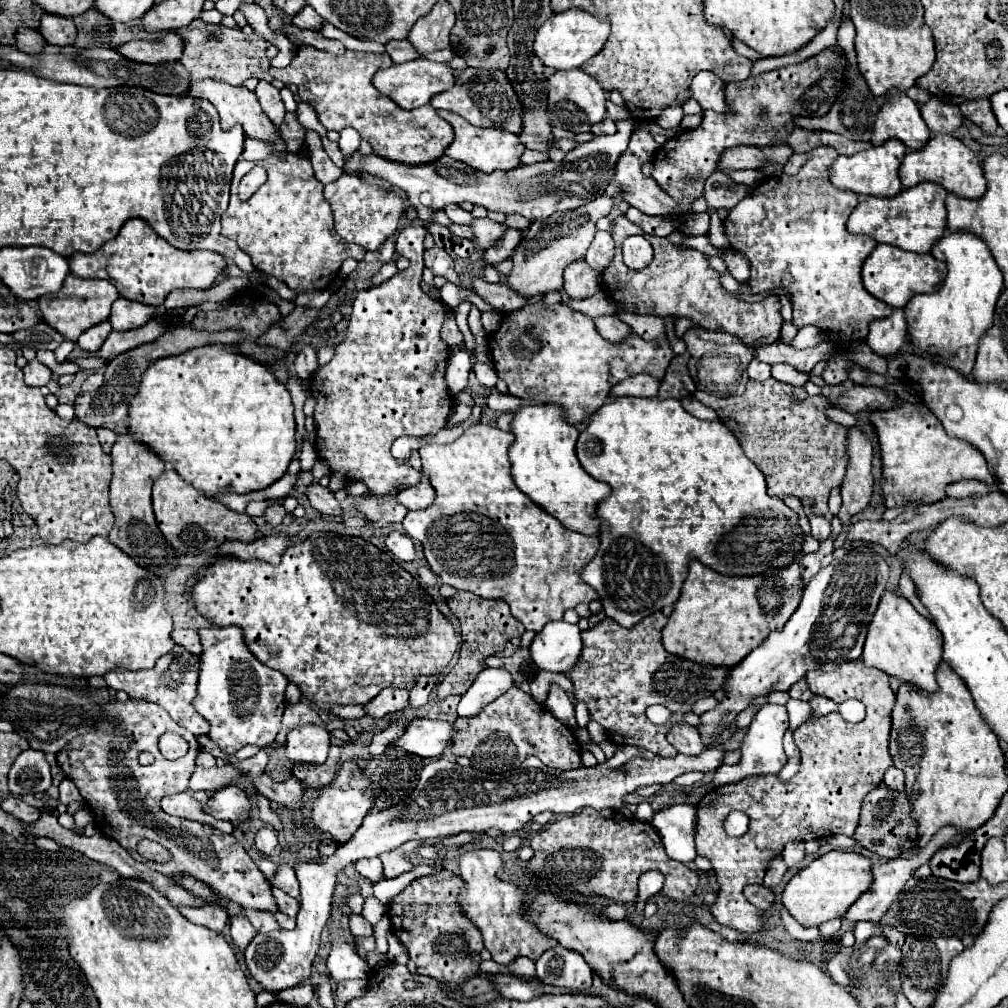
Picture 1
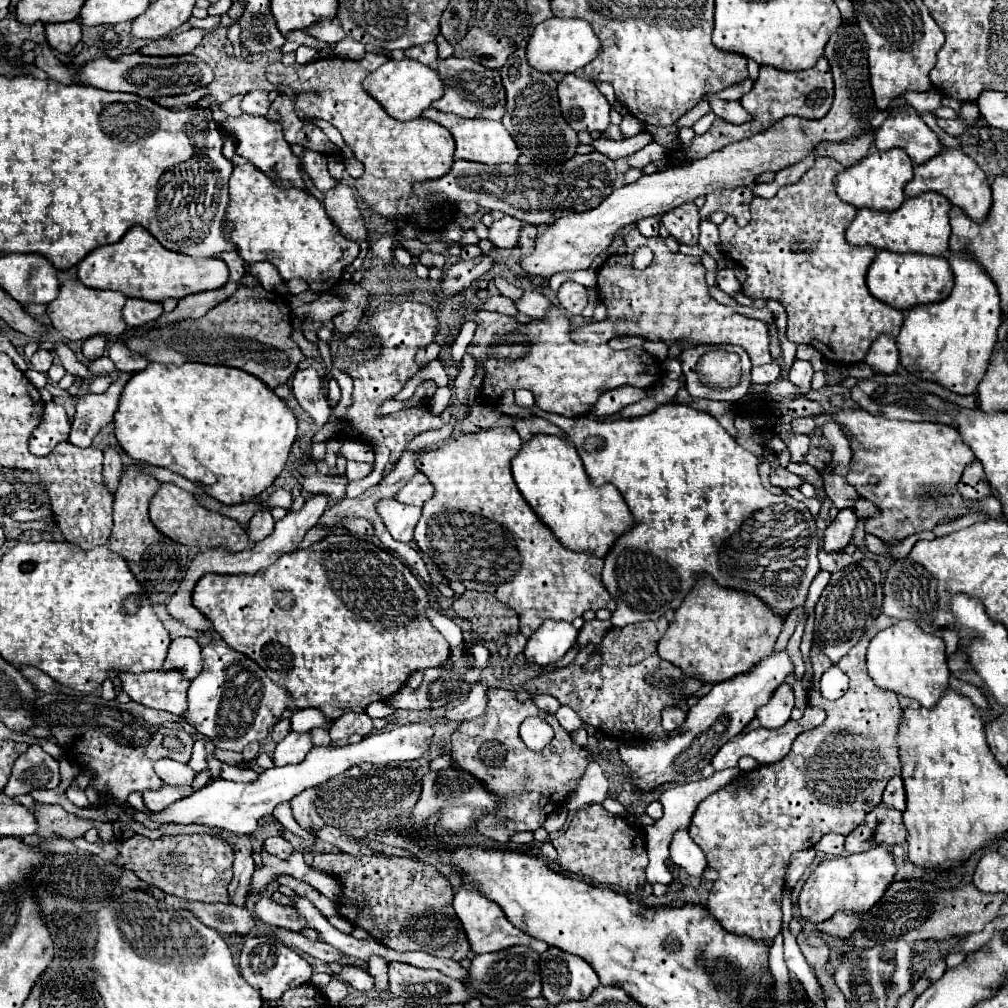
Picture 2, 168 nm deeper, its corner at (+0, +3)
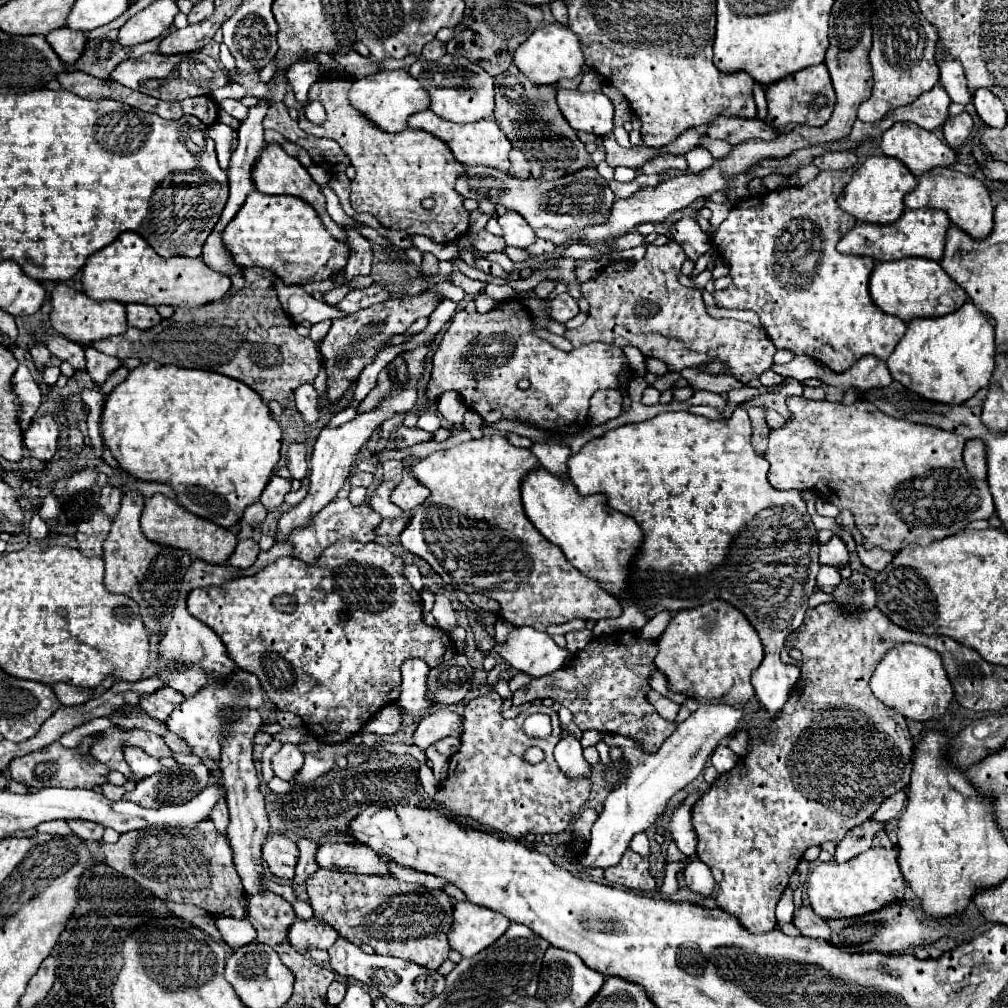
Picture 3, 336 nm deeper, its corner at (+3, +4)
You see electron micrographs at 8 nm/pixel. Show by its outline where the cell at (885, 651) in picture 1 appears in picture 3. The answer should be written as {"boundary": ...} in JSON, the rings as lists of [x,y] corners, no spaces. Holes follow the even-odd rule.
{"boundary":[[[915,643],[893,645],[881,657],[871,677],[871,691],[879,701],[897,709],[903,717],[909,717],[913,721],[939,719],[949,707],[949,701],[953,697],[951,683],[947,679],[943,661],[937,655],[937,651]]]}

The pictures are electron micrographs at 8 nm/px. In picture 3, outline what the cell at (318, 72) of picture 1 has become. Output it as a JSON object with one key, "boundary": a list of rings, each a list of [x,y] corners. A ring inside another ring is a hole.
{"boundary":[[[329,75],[311,85],[307,101],[321,101],[327,111],[327,119],[321,125],[307,121],[305,103],[295,99],[289,83],[285,85],[283,99],[287,109],[297,109],[299,127],[305,133],[337,141],[349,157],[357,171],[351,181],[351,207],[375,215],[383,227],[403,229],[411,235],[425,235],[435,243],[449,243],[455,237],[465,235],[469,227],[469,211],[463,209],[463,197],[453,189],[457,175],[463,175],[465,167],[455,161],[447,143],[423,129],[407,127],[401,133],[379,129],[373,121],[351,107],[347,99],[351,85],[353,79]]]}

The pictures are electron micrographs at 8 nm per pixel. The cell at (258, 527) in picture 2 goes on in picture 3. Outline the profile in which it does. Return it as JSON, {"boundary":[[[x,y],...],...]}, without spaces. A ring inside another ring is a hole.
{"boundary":[[[251,537],[241,539],[237,543],[235,553],[229,557],[229,563],[235,565],[235,567],[241,567],[241,569],[247,569],[247,567],[251,567],[255,563],[257,553],[259,553],[259,543],[257,541],[253,541]]]}

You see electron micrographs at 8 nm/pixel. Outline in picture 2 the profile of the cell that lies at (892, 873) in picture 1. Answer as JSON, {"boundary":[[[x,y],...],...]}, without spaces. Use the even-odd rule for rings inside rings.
{"boundary":[[[836,912],[830,920],[824,920],[822,924],[818,924],[816,928],[828,936],[836,936],[836,938],[848,938],[858,926],[860,926],[860,918],[862,914],[844,914],[844,912]]]}

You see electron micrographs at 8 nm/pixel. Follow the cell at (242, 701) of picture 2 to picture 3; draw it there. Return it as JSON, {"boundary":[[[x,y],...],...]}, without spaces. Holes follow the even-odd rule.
{"boundary":[[[233,669],[231,677],[227,679],[209,677],[205,687],[201,687],[195,695],[183,699],[183,703],[167,717],[165,725],[169,731],[185,739],[193,747],[195,755],[203,759],[219,761],[225,731],[229,729],[229,723],[235,719],[235,715],[239,711],[249,711],[249,709],[263,713],[263,703],[265,703],[265,691],[259,679],[249,671]]]}

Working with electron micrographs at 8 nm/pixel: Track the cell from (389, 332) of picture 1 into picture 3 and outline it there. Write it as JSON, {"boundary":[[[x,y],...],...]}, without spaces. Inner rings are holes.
{"boundary":[[[401,425],[395,431],[393,443],[395,443],[397,449],[403,449],[403,447],[411,447],[415,443],[423,443],[423,441],[429,441],[429,439],[433,439],[433,433],[423,431],[419,427],[405,427],[405,425]]]}

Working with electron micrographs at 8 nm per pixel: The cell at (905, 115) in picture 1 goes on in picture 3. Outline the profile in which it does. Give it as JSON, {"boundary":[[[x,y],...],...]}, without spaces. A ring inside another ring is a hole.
{"boundary":[[[895,123],[891,129],[887,129],[883,133],[879,147],[885,155],[903,161],[913,175],[919,175],[937,165],[953,165],[955,163],[955,151],[945,141],[941,141],[935,133],[923,129],[915,123]]]}

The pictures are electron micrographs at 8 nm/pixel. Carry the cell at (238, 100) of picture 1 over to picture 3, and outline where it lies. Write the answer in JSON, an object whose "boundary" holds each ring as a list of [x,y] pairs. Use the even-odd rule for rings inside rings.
{"boundary":[[[265,143],[265,147],[263,147],[263,151],[261,151],[261,155],[259,155],[259,159],[257,159],[255,165],[253,165],[251,175],[253,175],[255,187],[257,187],[261,193],[267,193],[267,195],[295,195],[295,197],[307,201],[307,203],[319,213],[319,219],[323,221],[325,229],[327,229],[335,239],[339,239],[339,241],[345,241],[345,239],[347,239],[345,229],[343,229],[341,225],[337,225],[337,223],[327,215],[327,211],[325,211],[325,199],[323,199],[323,195],[321,195],[321,191],[319,191],[319,185],[311,179],[311,175],[307,173],[307,169],[305,169],[295,157],[291,157],[291,155],[285,153],[285,149],[283,149],[279,143]]]}

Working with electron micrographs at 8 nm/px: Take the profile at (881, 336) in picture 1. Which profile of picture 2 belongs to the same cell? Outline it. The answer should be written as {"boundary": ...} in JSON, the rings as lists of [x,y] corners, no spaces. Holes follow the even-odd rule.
{"boundary":[[[878,336],[870,346],[864,364],[868,364],[878,374],[894,374],[898,368],[898,348],[888,336]]]}

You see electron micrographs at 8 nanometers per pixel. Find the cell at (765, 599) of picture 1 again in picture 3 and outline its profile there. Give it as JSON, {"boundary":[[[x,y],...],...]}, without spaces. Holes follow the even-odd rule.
{"boundary":[[[713,599],[695,609],[685,609],[685,611],[675,613],[671,623],[659,637],[657,647],[659,647],[659,653],[655,657],[655,665],[667,677],[669,689],[675,693],[691,695],[699,703],[707,703],[707,701],[743,703],[743,699],[749,699],[751,695],[755,695],[753,685],[751,685],[751,673],[761,665],[761,661],[765,657],[763,643],[761,643],[755,627],[749,623],[749,619],[739,609],[735,609],[731,603]]]}

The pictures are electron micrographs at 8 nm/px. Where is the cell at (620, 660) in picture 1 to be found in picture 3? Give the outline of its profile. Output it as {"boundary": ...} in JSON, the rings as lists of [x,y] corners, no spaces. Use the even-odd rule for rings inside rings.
{"boundary":[[[619,631],[595,637],[573,657],[569,665],[547,677],[531,679],[525,687],[515,691],[511,701],[513,705],[521,705],[551,697],[573,713],[575,725],[581,731],[597,729],[603,733],[625,735],[641,741],[647,751],[655,751],[655,747],[659,747],[659,743],[675,731],[675,723],[659,719],[659,713],[647,699],[647,693],[651,691],[649,677],[657,671],[653,663],[655,655],[657,641],[643,639],[637,631]]]}

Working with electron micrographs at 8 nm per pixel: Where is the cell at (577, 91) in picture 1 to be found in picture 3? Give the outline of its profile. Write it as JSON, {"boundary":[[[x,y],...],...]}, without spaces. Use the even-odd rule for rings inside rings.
{"boundary":[[[559,89],[557,105],[575,131],[587,131],[603,137],[613,129],[613,103],[601,91],[581,93]]]}

